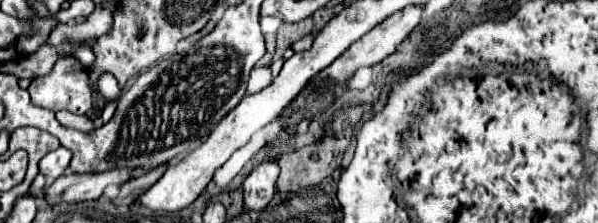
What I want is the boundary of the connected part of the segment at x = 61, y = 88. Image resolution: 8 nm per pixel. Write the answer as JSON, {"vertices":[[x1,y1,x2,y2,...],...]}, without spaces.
{"vertices":[[72,56,60,58,48,76,32,80,28,92,34,106,52,112,70,108,72,114,88,114,92,108,86,66]]}

